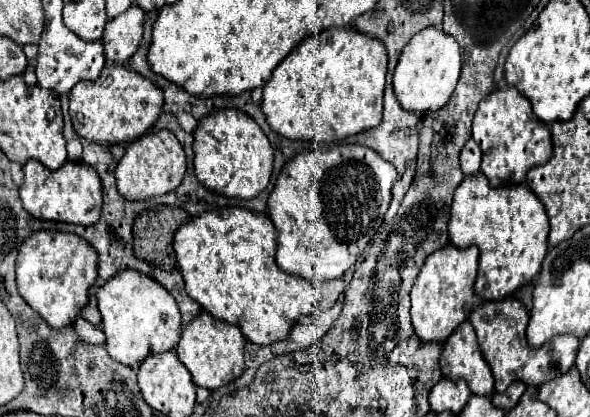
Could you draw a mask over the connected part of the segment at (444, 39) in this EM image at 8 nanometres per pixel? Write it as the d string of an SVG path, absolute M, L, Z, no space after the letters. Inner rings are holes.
M425 28L425 32L413 36L413 40L405 46L405 52L401 54L401 60L397 62L393 76L395 96L401 108L409 112L415 114L435 112L449 102L455 84L459 80L459 74L461 74L461 48L457 40L435 28Z

